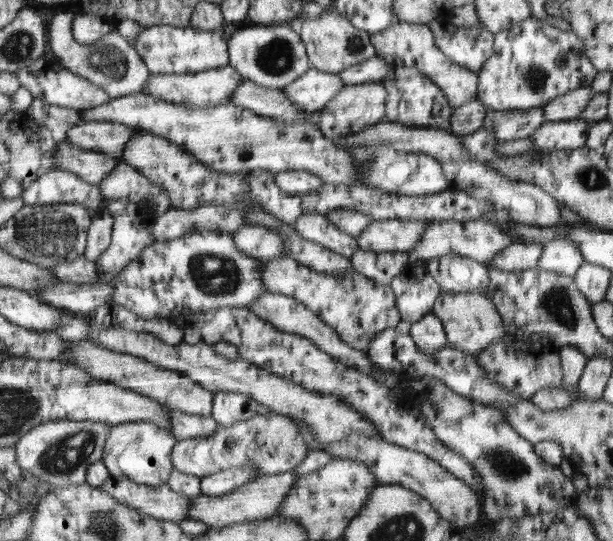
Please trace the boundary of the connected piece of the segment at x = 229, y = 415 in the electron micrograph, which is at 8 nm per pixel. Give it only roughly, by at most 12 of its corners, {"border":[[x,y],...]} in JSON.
{"border":[[217,392],[212,417],[221,427],[261,410],[244,394]]}

